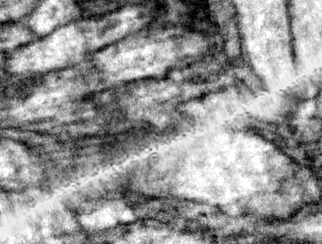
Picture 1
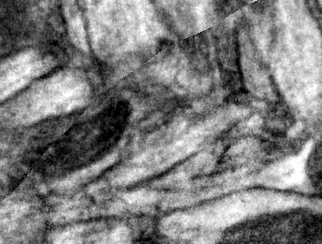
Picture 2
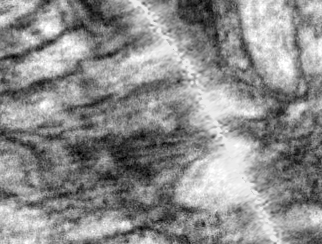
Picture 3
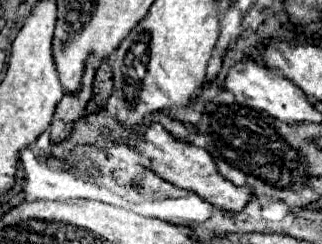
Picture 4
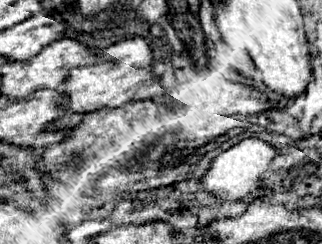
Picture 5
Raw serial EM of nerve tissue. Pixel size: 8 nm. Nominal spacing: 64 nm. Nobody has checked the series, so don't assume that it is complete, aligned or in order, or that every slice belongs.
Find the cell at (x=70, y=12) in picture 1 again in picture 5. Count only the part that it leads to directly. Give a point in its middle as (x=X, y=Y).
(x=25, y=39)

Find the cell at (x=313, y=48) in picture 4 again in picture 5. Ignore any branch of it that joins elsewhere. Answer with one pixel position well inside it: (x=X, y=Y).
(x=48, y=69)

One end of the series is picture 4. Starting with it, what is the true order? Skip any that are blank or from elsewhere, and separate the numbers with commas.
4, 2, 5, 3, 1

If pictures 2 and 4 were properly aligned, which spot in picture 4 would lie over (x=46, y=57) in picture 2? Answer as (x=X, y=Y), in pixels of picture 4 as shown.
(x=263, y=47)

